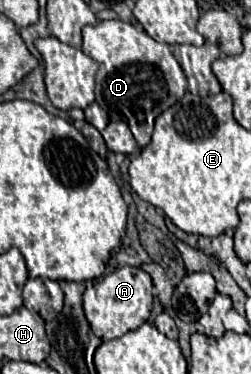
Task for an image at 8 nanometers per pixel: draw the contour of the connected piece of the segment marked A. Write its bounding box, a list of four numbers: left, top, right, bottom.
[84,266,152,340]

